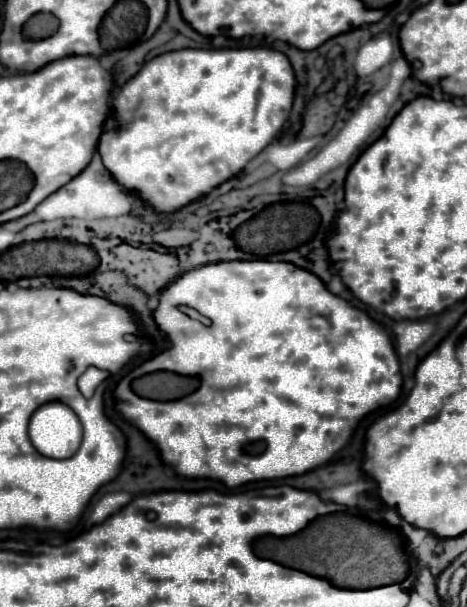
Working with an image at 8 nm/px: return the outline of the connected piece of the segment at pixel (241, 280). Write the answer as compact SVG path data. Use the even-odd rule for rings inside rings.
M234 260L234 262L216 262L216 264L206 264L206 266L194 268L186 274L182 274L180 278L176 278L172 284L168 284L162 290L162 296L158 300L158 308L154 310L154 322L156 322L160 334L168 340L168 348L162 350L160 354L156 354L154 358L142 362L140 366L136 366L132 372L124 376L114 389L122 390L122 396L119 392L115 393L114 400L116 400L116 410L120 412L120 416L124 420L128 420L130 424L136 424L136 428L150 442L156 444L160 458L164 462L168 462L184 478L212 478L212 480L226 484L228 488L236 488L240 484L254 482L254 480L276 480L276 478L288 478L288 476L298 476L298 474L310 472L316 466L322 466L324 462L328 462L350 440L356 424L366 414L374 412L376 408L392 404L400 394L402 376L400 376L398 356L396 356L394 344L392 344L390 336L386 334L386 330L380 328L378 324L374 324L366 312L348 306L346 300L328 292L328 288L324 286L324 282L318 276L310 274L308 270L298 270L298 266L290 266L290 262ZM182 306L190 306L190 308L198 310L202 316L210 318L212 324L206 328L200 322L188 318L180 310ZM158 370L168 370L168 372L176 372L176 374L184 374L184 376L198 376L200 388L180 400L174 400L174 402L142 400L142 397L132 394L131 384L135 379L150 374L150 372L158 372Z

